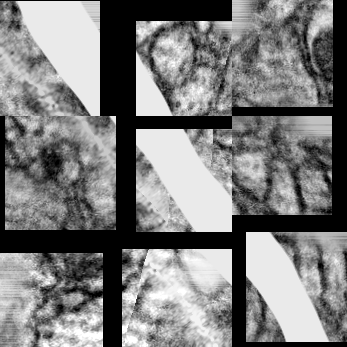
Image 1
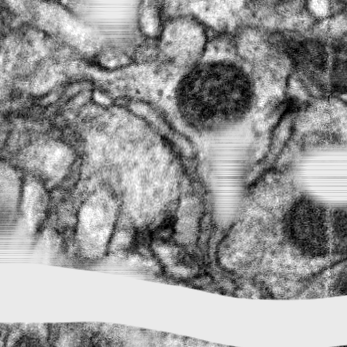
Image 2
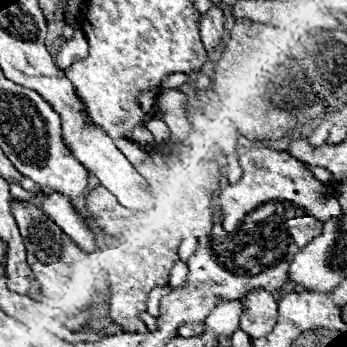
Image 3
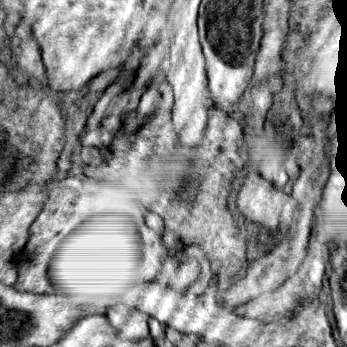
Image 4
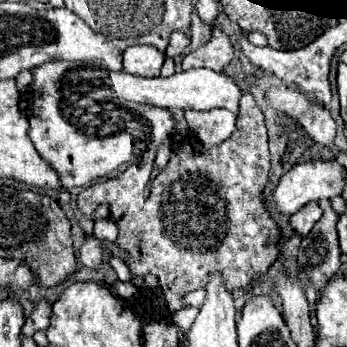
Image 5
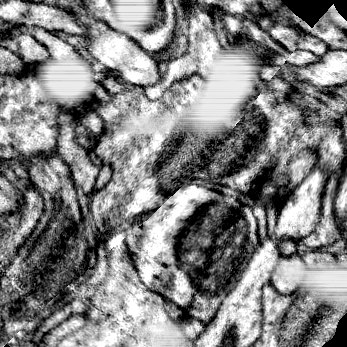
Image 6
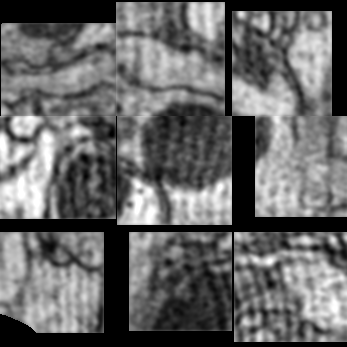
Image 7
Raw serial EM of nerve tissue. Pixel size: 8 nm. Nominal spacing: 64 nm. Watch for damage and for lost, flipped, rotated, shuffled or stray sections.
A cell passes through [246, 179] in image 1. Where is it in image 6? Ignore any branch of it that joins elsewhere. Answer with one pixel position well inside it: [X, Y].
[341, 66]

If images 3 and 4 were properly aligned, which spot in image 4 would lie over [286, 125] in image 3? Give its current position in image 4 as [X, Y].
[22, 188]

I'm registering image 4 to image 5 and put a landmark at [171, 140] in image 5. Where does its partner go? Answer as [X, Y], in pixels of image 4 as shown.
[160, 247]

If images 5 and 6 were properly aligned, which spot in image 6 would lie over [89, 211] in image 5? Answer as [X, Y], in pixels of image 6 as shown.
[99, 211]

